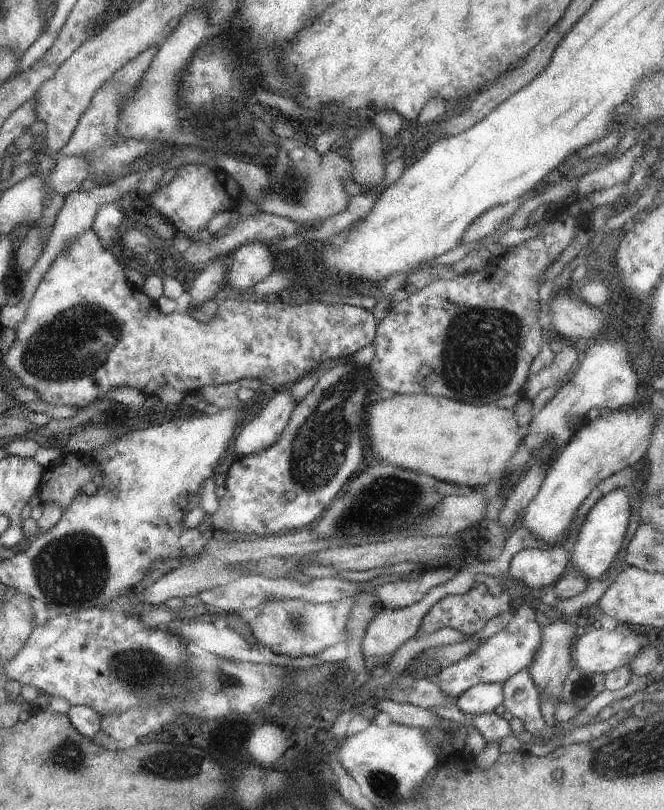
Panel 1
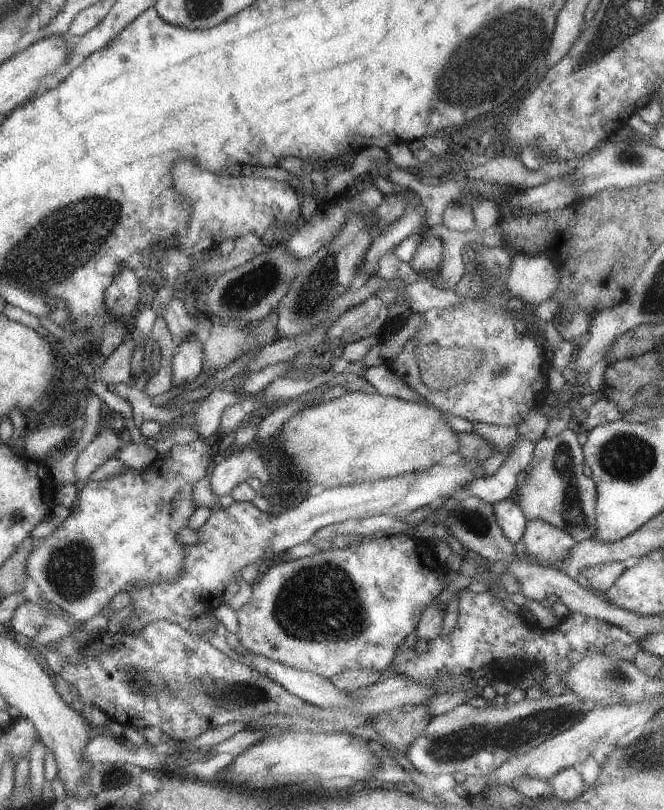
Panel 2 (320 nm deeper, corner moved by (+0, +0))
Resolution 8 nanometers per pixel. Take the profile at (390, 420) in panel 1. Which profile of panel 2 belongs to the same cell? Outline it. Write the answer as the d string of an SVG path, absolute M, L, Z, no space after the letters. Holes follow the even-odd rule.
M345 391L341 396L319 401L285 420L278 429L279 448L285 462L293 466L293 474L309 484L309 494L313 495L337 485L386 479L444 462L447 456L456 452L458 442L457 433L441 420L441 414L425 400L415 403L375 392Z

